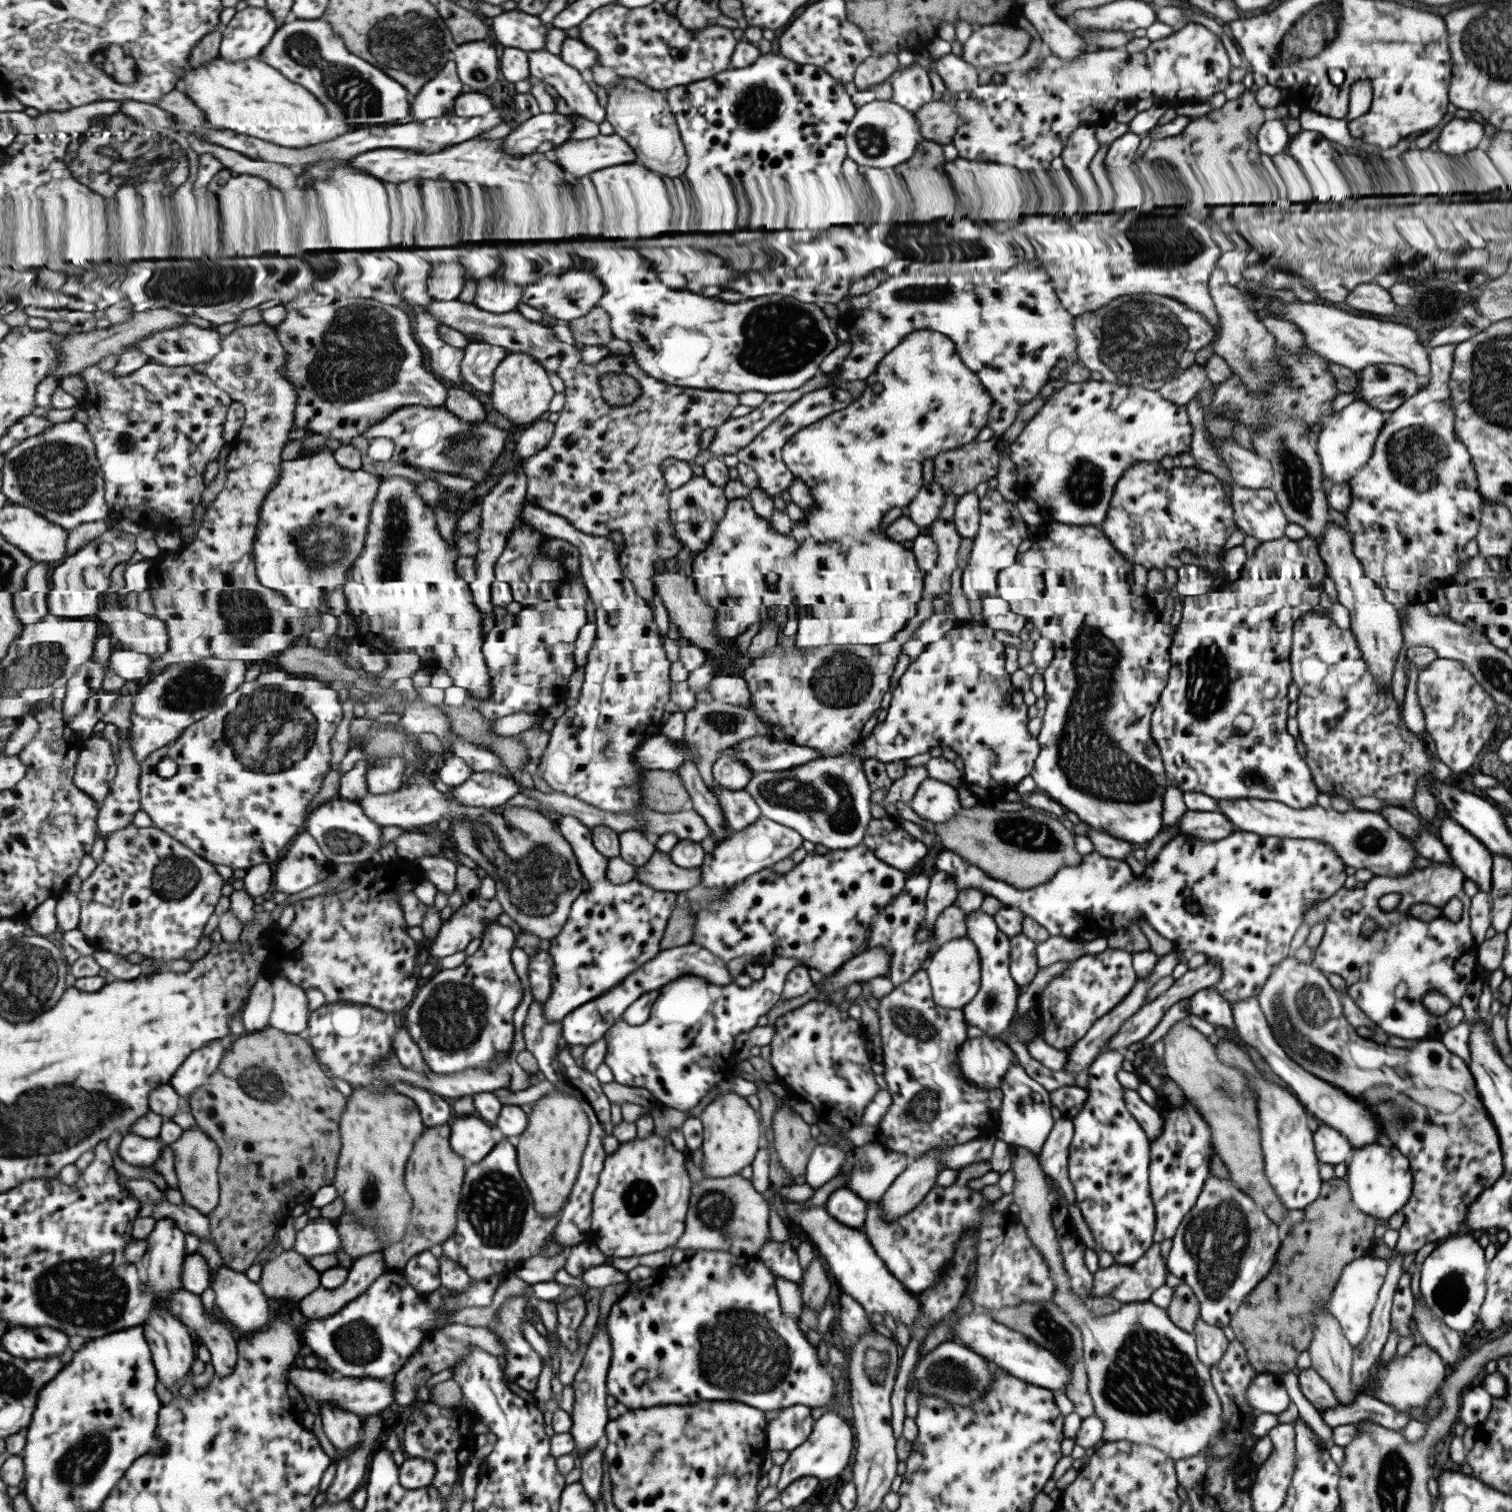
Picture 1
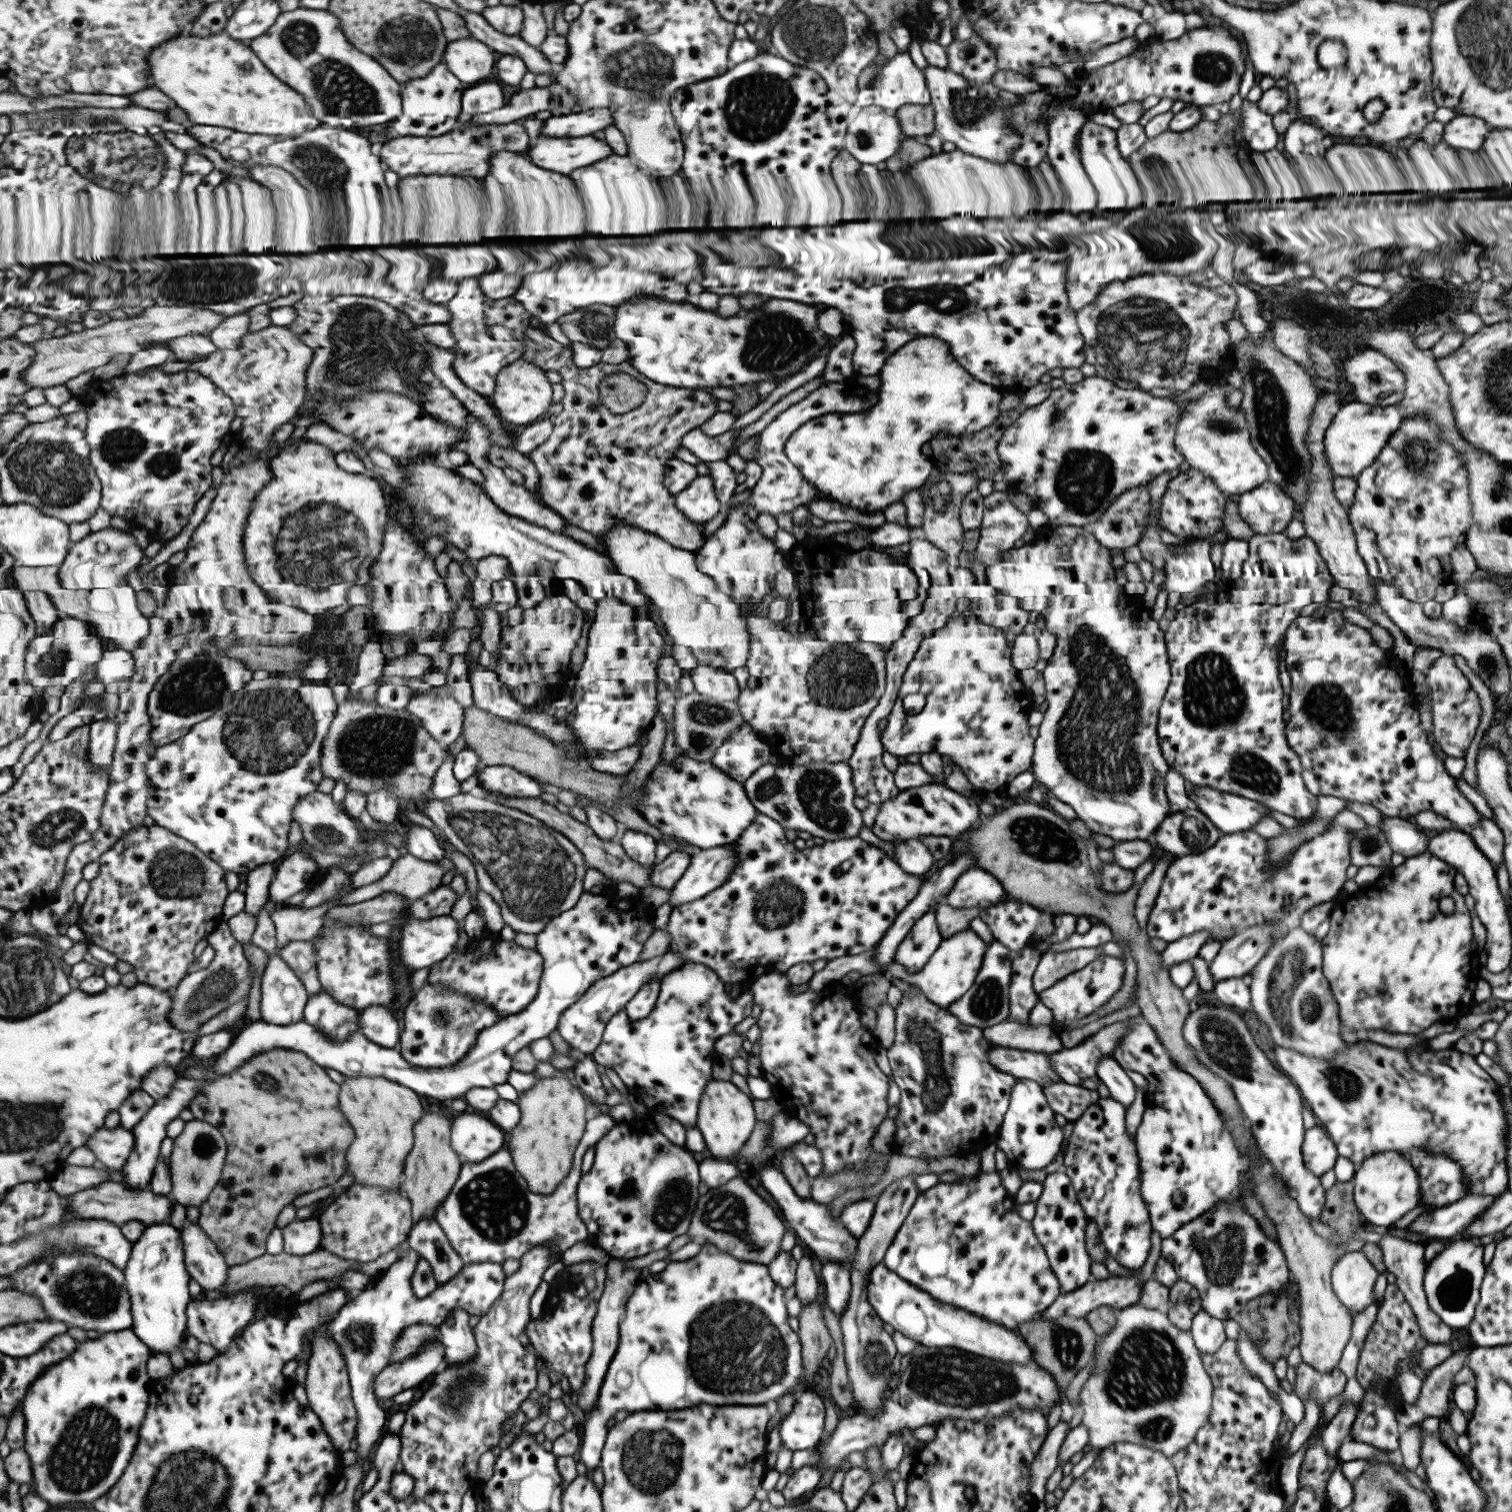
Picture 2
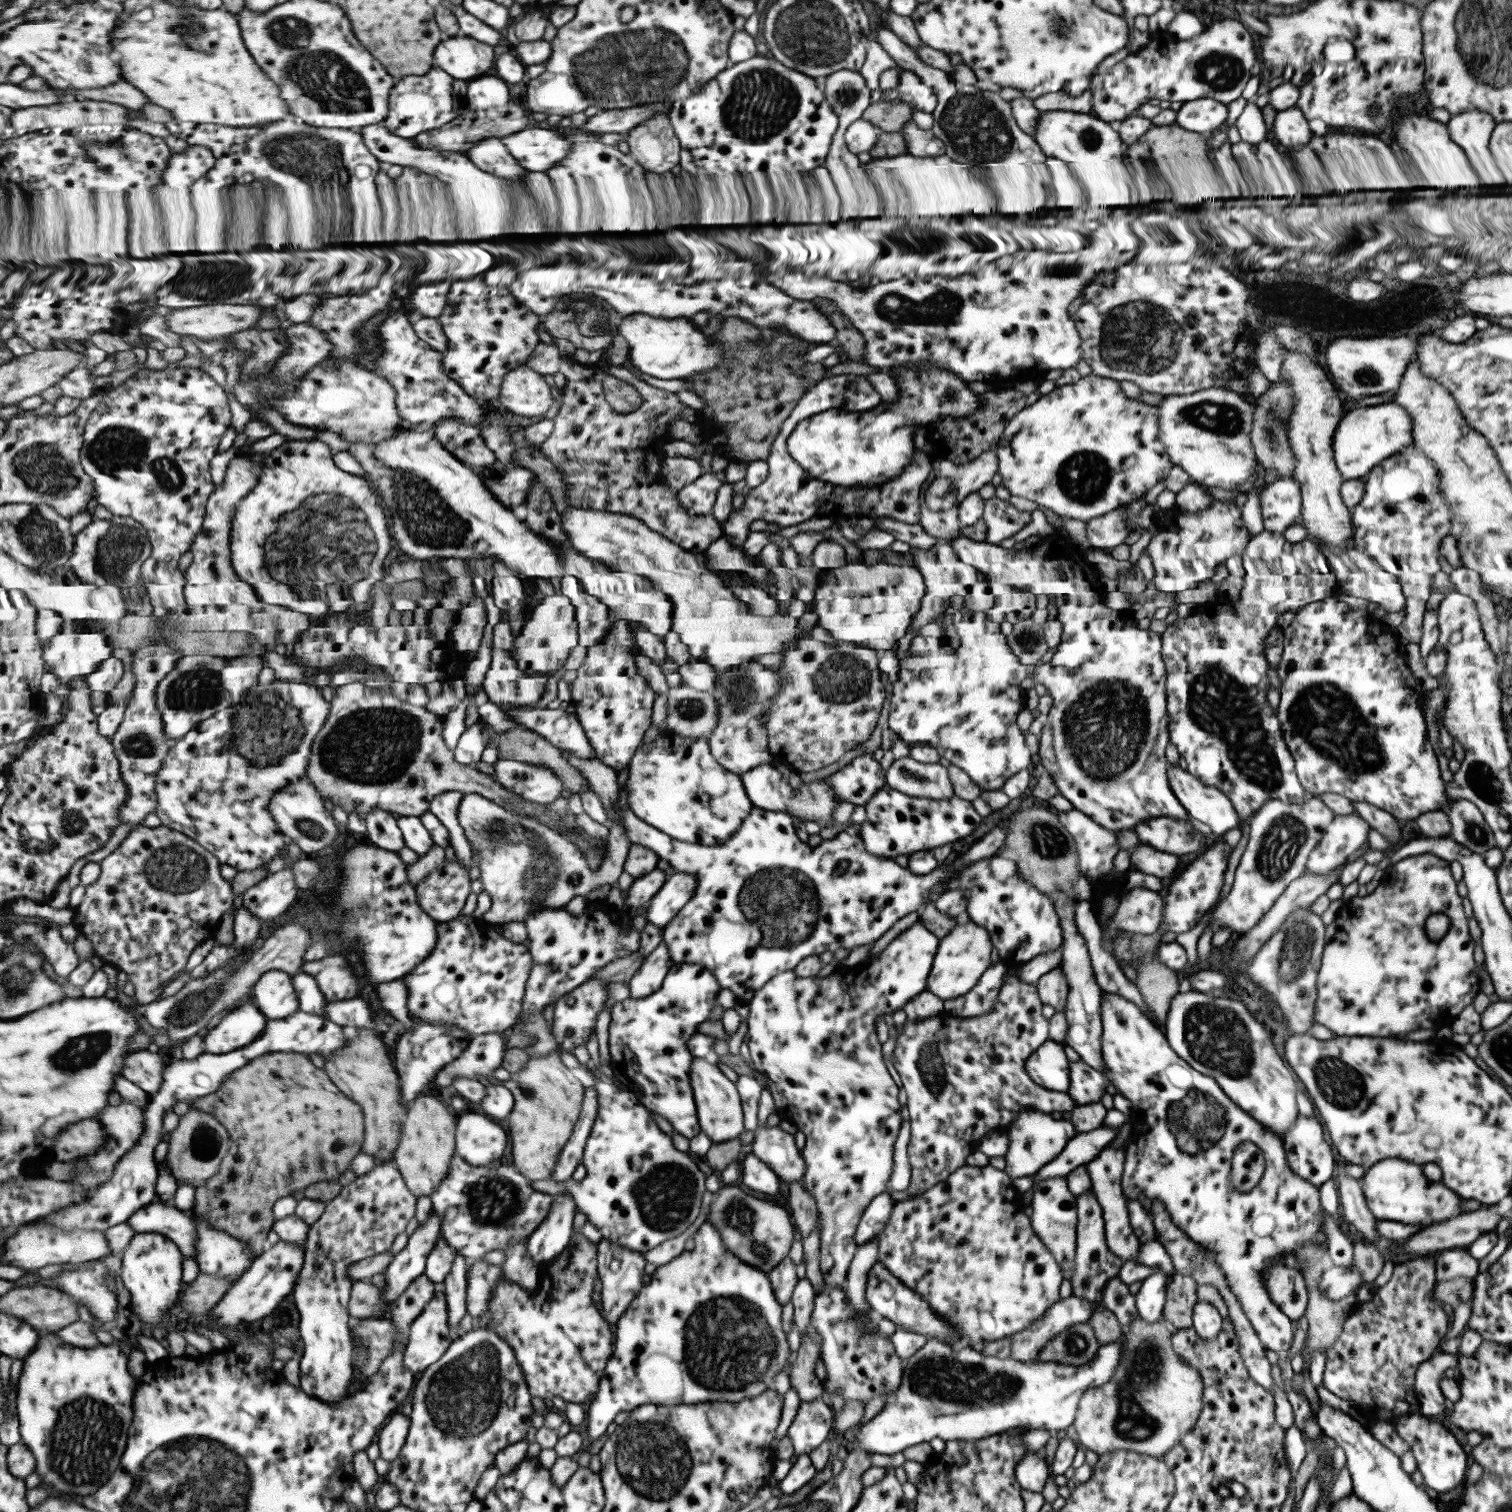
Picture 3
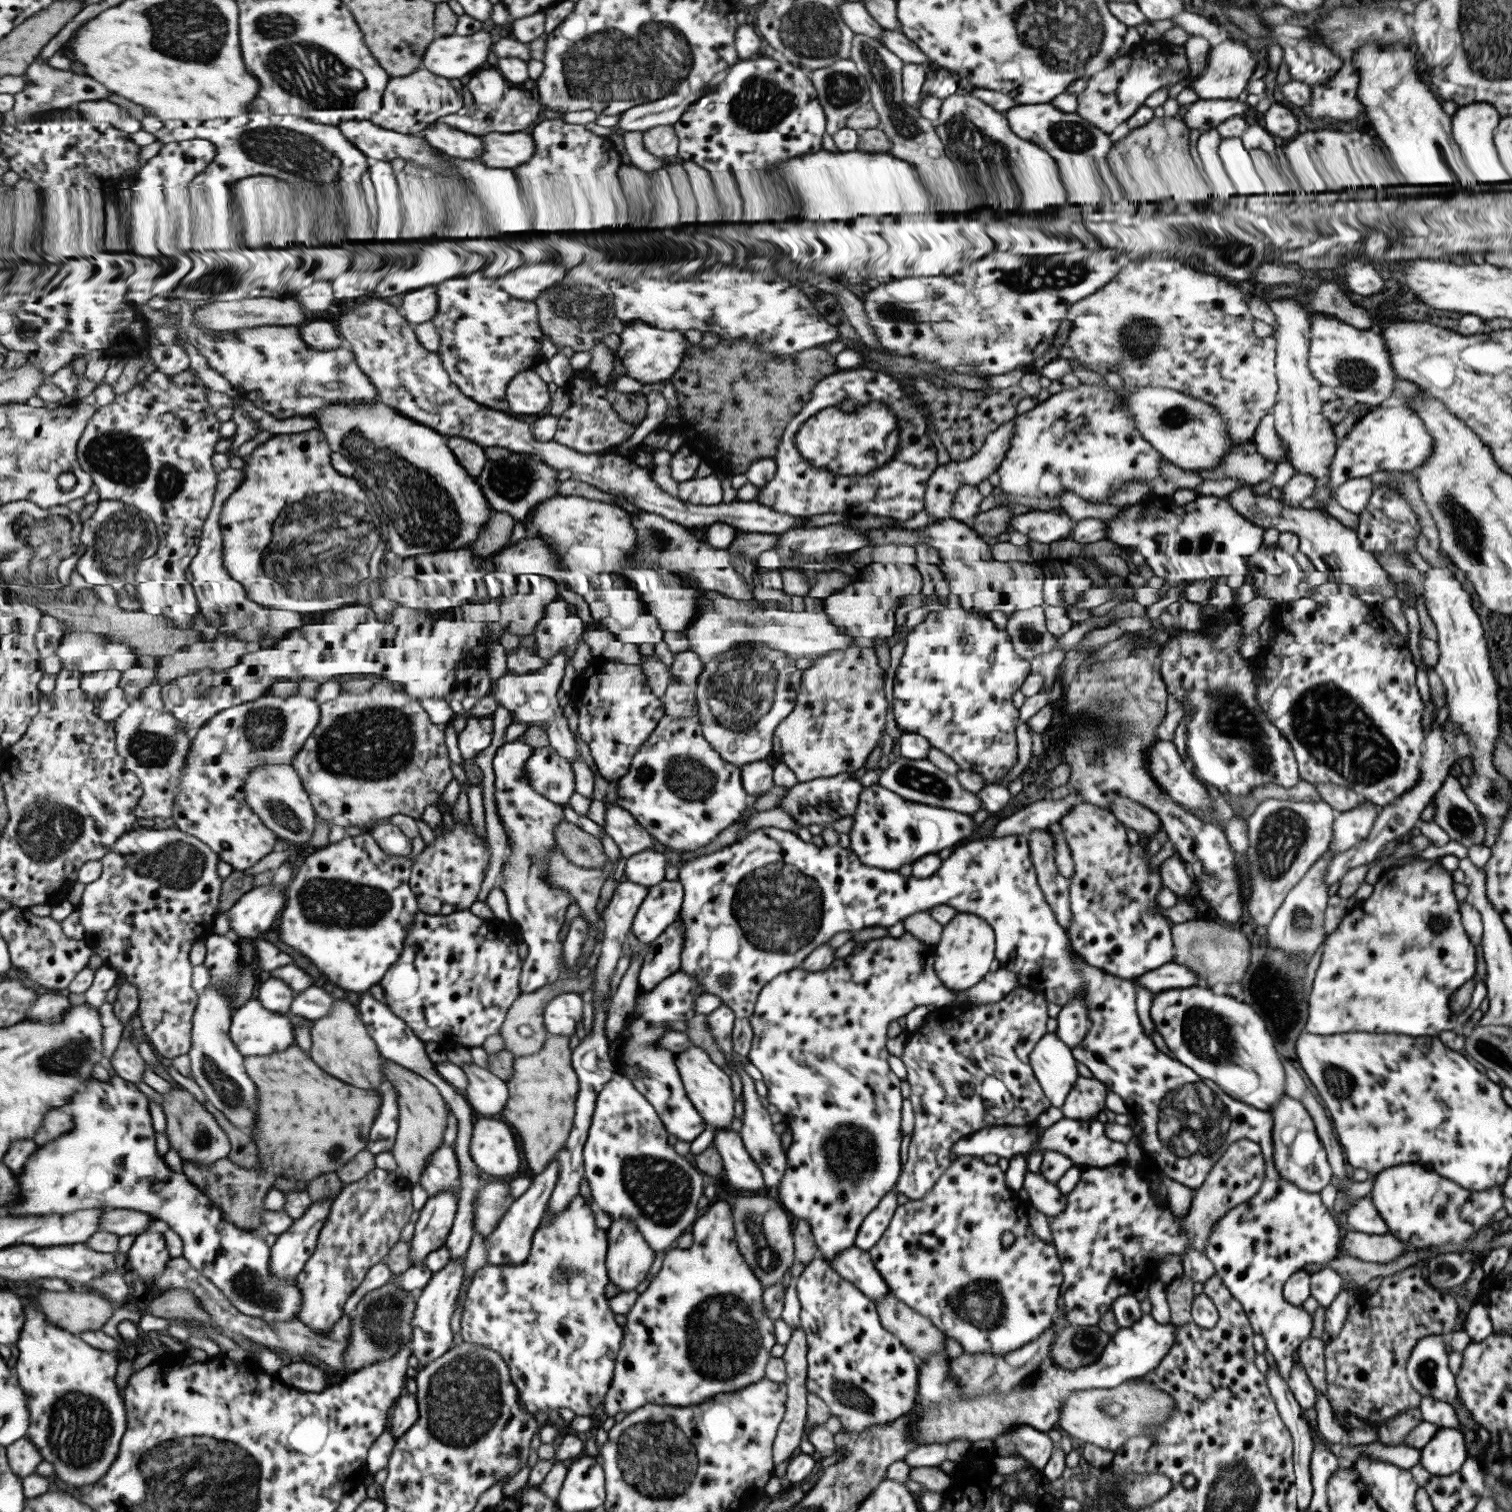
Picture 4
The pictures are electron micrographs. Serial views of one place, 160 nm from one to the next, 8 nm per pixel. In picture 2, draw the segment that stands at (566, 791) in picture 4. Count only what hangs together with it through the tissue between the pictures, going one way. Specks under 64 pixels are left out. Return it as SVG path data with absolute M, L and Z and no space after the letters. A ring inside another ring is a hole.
M509 765L483 766L479 771L478 780L478 786L481 786L489 796L498 794L506 796L505 798L539 798L545 792L538 780Z

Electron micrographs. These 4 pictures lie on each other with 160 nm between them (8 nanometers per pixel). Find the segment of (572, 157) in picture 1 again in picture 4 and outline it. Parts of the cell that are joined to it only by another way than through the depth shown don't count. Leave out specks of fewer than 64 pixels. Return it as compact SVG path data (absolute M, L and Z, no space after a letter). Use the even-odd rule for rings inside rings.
M490 132L483 135L482 162L489 168L513 169L525 164L536 151L532 133L513 132L505 134Z

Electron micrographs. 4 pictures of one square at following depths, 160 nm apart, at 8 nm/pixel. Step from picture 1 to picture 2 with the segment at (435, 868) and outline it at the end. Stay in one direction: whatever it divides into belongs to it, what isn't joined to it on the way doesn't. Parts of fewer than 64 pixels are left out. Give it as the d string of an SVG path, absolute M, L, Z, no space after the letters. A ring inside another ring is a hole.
M410 823L406 832L406 841L410 853L417 858L436 863L447 858L446 850L437 840L435 832L421 824Z

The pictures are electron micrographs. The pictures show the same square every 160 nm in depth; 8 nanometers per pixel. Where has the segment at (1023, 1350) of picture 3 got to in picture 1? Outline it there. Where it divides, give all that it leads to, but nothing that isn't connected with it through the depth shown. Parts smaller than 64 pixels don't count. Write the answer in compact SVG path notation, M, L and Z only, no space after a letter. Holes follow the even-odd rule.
M1153 1242L1152 1245L1136 1259L1133 1265L1112 1265L1099 1269L1093 1275L1093 1292L1089 1298L1109 1296L1118 1300L1120 1303L1132 1303L1135 1301L1147 1301L1153 1290L1165 1285L1167 1278L1167 1268L1164 1260L1159 1255L1159 1243Z

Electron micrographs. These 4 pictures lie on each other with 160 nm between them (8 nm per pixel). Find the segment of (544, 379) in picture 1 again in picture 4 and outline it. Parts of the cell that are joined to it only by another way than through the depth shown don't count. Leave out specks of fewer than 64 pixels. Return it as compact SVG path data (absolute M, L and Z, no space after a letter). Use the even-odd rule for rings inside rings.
M535 369L520 372L507 391L510 410L517 414L543 415L551 404L550 386Z

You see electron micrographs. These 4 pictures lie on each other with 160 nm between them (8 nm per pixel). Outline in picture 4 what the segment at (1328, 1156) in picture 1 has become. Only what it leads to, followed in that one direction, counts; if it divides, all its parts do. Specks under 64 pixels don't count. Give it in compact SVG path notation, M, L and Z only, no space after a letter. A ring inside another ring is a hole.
M1283 1093L1268 1112L1271 1115L1271 1143L1273 1143L1273 1165L1279 1177L1295 1185L1299 1191L1319 1193L1334 1181L1326 1154L1317 1136L1312 1118L1300 1101Z

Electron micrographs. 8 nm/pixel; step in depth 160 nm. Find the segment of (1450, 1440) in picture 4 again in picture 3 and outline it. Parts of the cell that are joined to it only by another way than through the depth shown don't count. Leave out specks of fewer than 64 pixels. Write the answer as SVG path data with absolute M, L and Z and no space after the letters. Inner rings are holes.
M1419 1412L1398 1417L1395 1432L1409 1445L1416 1462L1416 1469L1421 1473L1425 1484L1437 1492L1451 1492L1453 1488L1464 1488L1465 1468L1467 1468L1467 1452L1462 1442L1459 1442L1443 1423L1436 1419L1432 1421Z

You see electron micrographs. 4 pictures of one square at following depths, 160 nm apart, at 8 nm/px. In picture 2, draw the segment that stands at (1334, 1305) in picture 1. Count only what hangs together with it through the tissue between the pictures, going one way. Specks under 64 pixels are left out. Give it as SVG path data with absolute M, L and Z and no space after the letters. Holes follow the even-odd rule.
M1351 1251L1343 1253L1337 1259L1330 1270L1330 1288L1335 1298L1350 1312L1352 1318L1361 1312L1366 1306L1375 1302L1373 1300L1373 1287L1378 1272L1375 1267L1366 1259L1361 1251Z

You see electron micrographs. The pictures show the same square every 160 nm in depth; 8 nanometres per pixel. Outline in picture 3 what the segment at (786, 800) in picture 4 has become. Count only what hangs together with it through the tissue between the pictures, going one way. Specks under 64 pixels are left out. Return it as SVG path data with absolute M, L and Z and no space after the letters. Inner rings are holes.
M865 754L853 758L841 769L827 776L826 784L830 786L832 793L837 796L839 803L847 802L862 808L879 787L885 786L886 780L883 770L879 767L879 763L873 759L872 754Z

